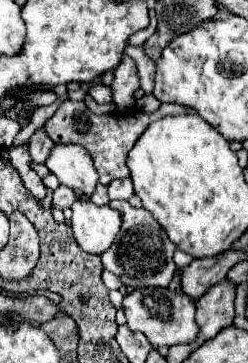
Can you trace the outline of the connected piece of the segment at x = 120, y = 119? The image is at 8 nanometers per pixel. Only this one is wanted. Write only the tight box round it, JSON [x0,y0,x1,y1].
[45,101,189,185]

